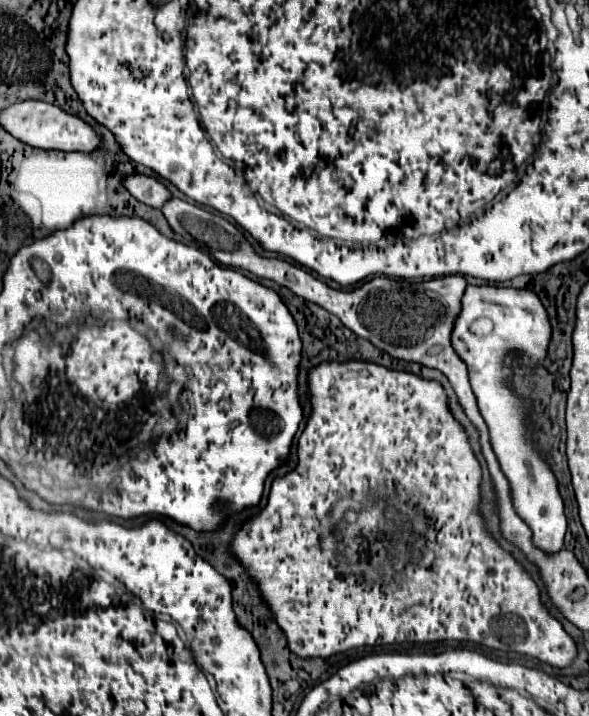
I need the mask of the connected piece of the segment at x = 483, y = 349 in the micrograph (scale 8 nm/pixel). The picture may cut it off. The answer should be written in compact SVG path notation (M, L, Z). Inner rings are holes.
M468 285L462 295L462 307L456 317L456 325L452 329L452 347L454 353L466 363L468 379L472 393L476 397L480 415L488 425L490 445L500 463L504 477L510 483L512 505L518 517L530 527L532 543L540 551L554 555L564 549L564 533L566 533L566 515L564 503L558 493L558 483L546 461L536 453L536 449L528 441L528 403L522 401L510 387L508 379L512 377L510 363L506 359L508 353L522 355L522 363L532 365L546 355L550 343L550 321L548 313L542 307L536 293L528 289L504 289L490 285ZM476 319L492 321L492 331L488 333L472 333L470 327Z

